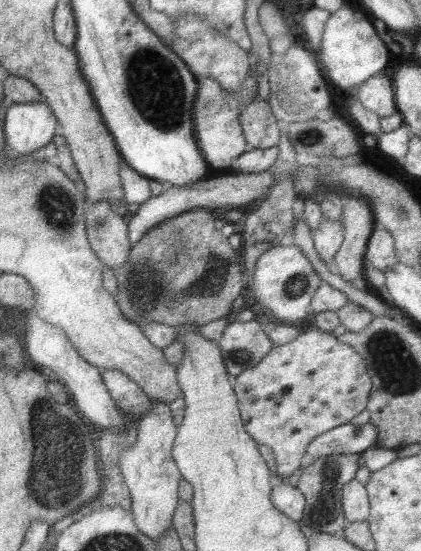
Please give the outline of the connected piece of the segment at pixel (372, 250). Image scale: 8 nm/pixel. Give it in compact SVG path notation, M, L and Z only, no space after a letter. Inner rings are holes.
M381 226L373 228L373 234L367 240L365 262L383 274L389 272L395 264L399 264L399 260L395 256L395 242L393 242L391 234L387 230L383 230Z

